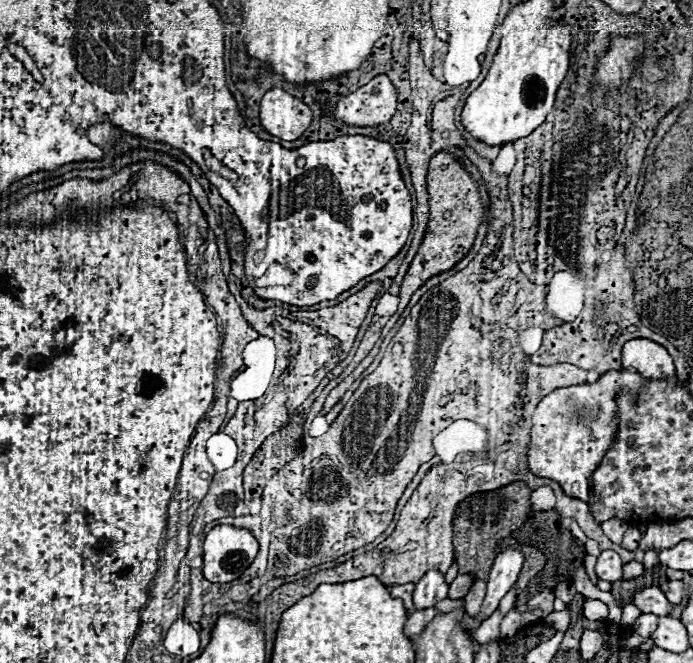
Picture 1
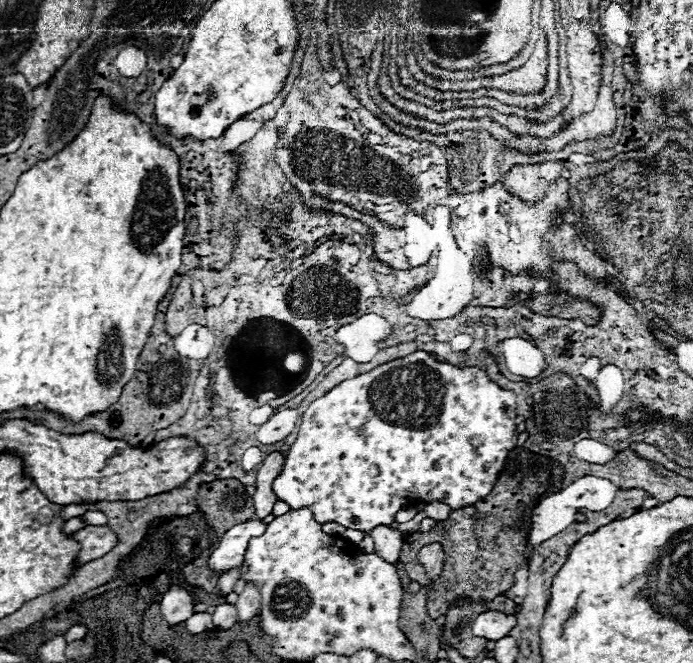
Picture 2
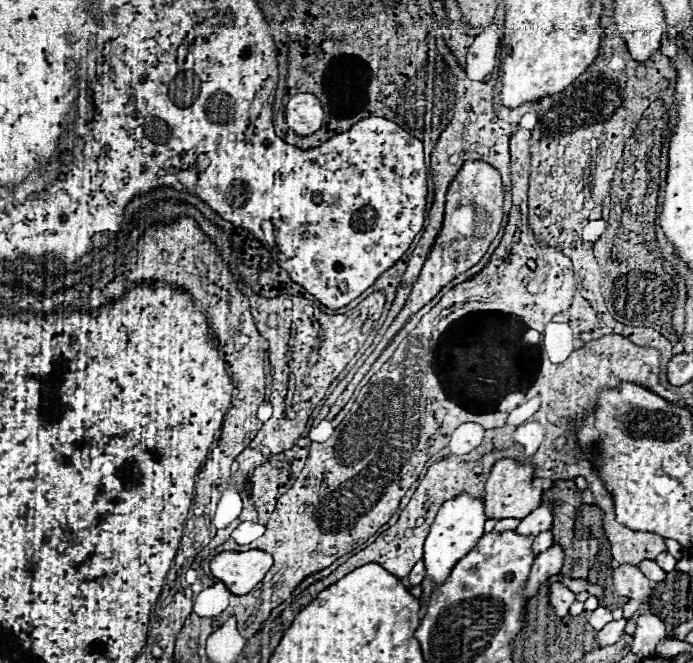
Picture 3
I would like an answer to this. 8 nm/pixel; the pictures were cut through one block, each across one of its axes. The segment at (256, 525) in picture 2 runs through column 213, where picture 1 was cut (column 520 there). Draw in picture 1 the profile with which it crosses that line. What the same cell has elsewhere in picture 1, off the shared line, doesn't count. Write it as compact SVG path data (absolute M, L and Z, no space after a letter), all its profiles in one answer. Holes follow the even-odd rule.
M504 548L496 556L494 566L490 570L490 578L488 578L486 598L480 606L480 612L474 616L474 620L486 620L494 614L494 610L498 608L498 602L516 582L522 564L524 564L524 556L520 550L514 550L514 548Z

